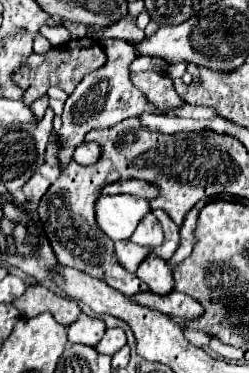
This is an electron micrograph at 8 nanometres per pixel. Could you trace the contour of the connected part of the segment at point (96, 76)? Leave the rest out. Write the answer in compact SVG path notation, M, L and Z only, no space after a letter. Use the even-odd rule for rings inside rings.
M104 39L102 47L106 53L104 67L88 73L64 103L64 113L62 113L64 123L62 123L62 129L58 131L58 137L62 141L62 149L60 149L62 169L68 165L68 161L72 159L72 151L76 149L76 145L80 145L84 141L84 135L88 131L112 127L118 121L128 119L128 117L136 117L142 111L166 113L166 115L176 115L176 117L192 117L192 119L208 119L217 116L214 109L200 107L200 105L186 105L186 107L178 107L174 111L154 109L128 79L128 65L134 61L134 45L130 41L124 41L124 39Z

